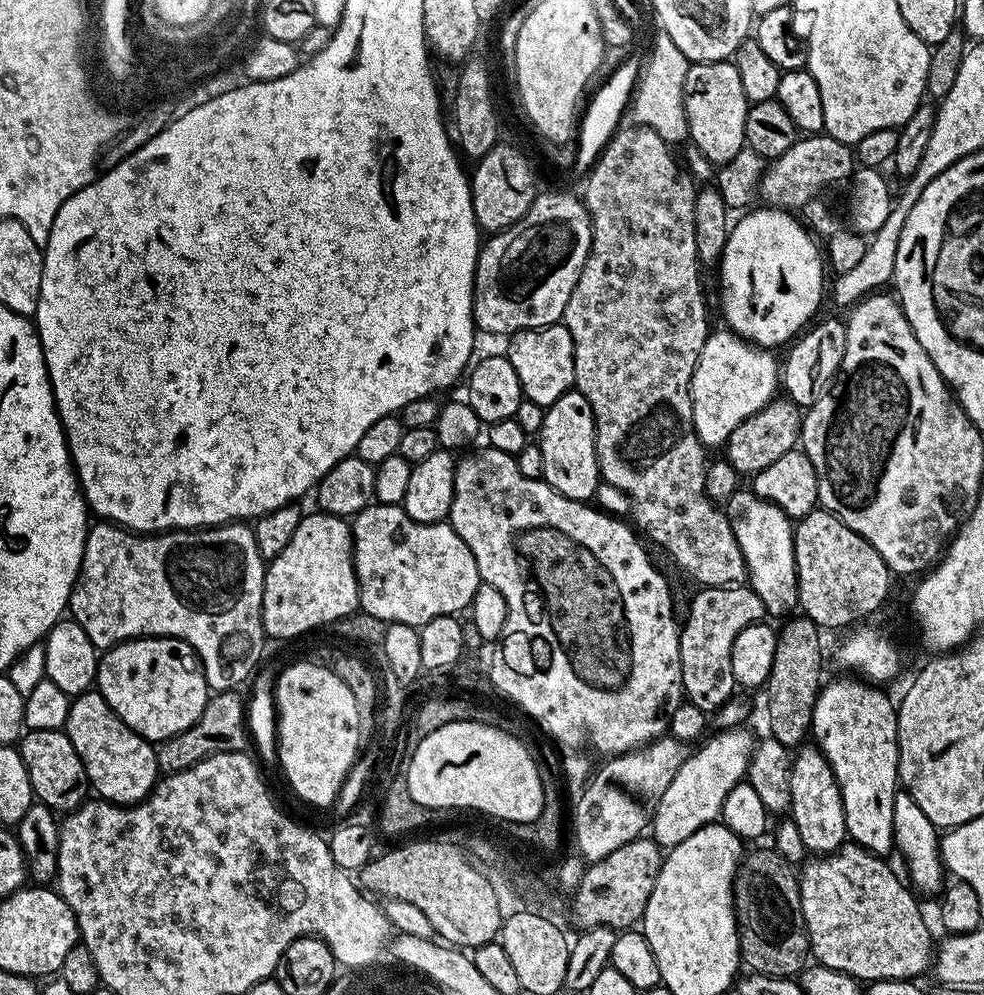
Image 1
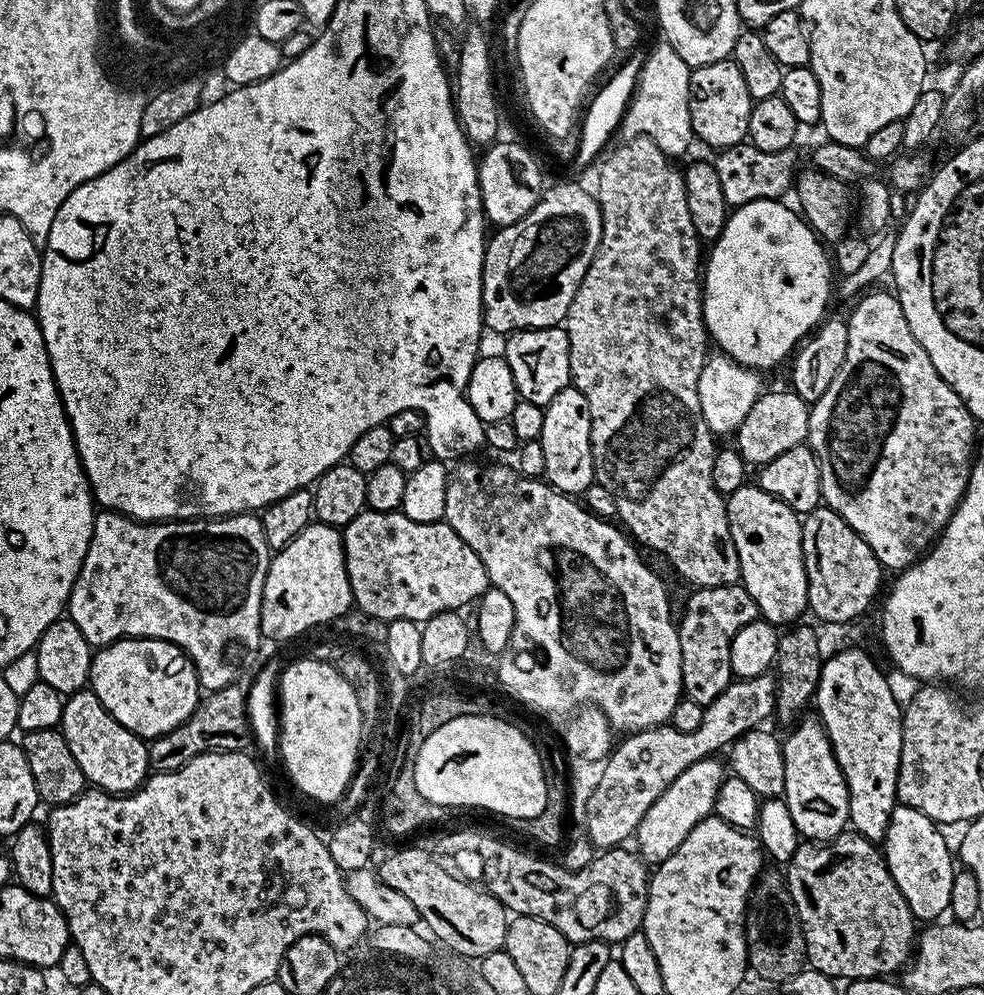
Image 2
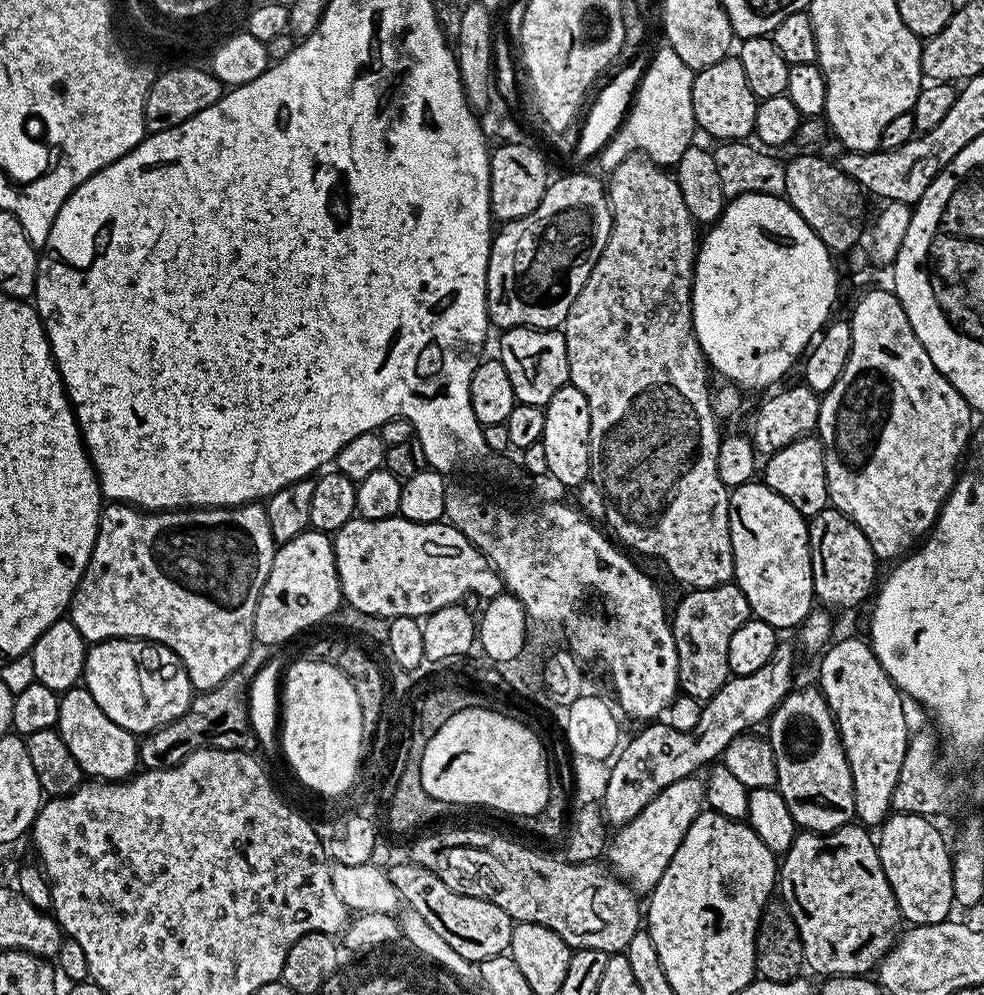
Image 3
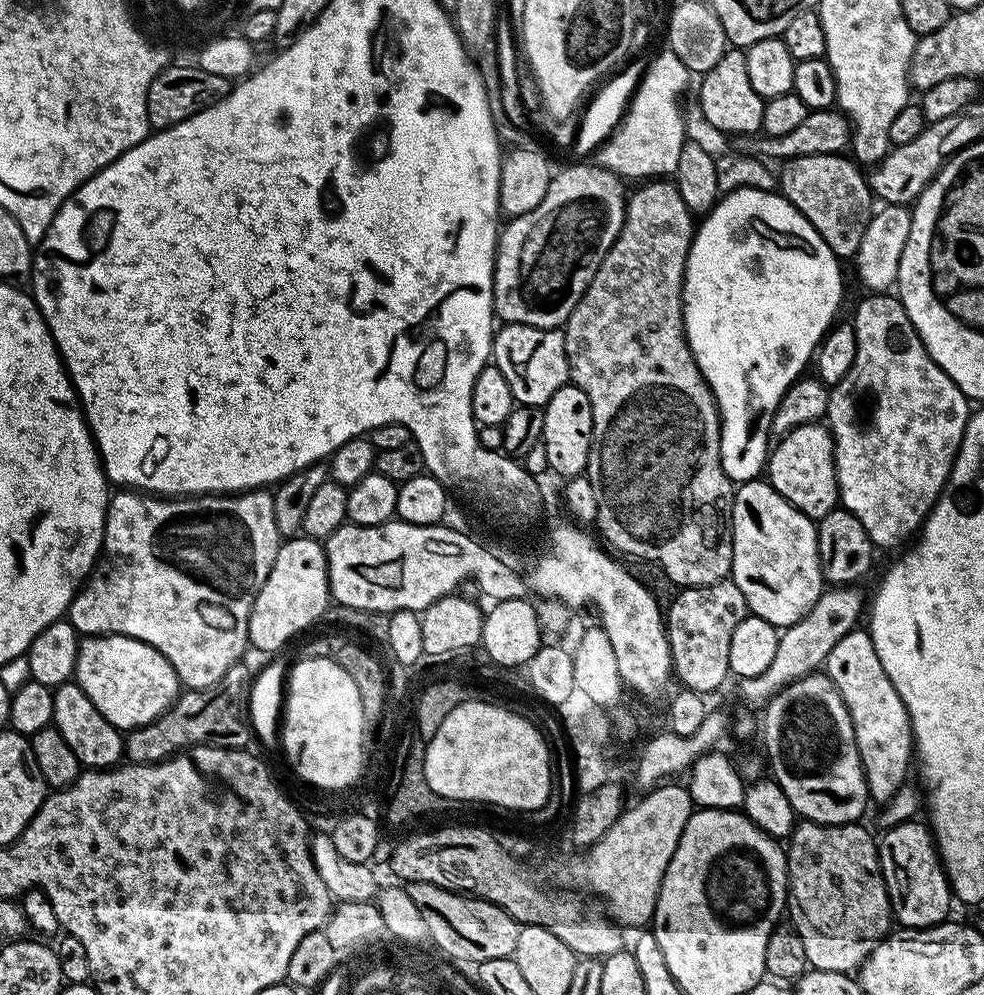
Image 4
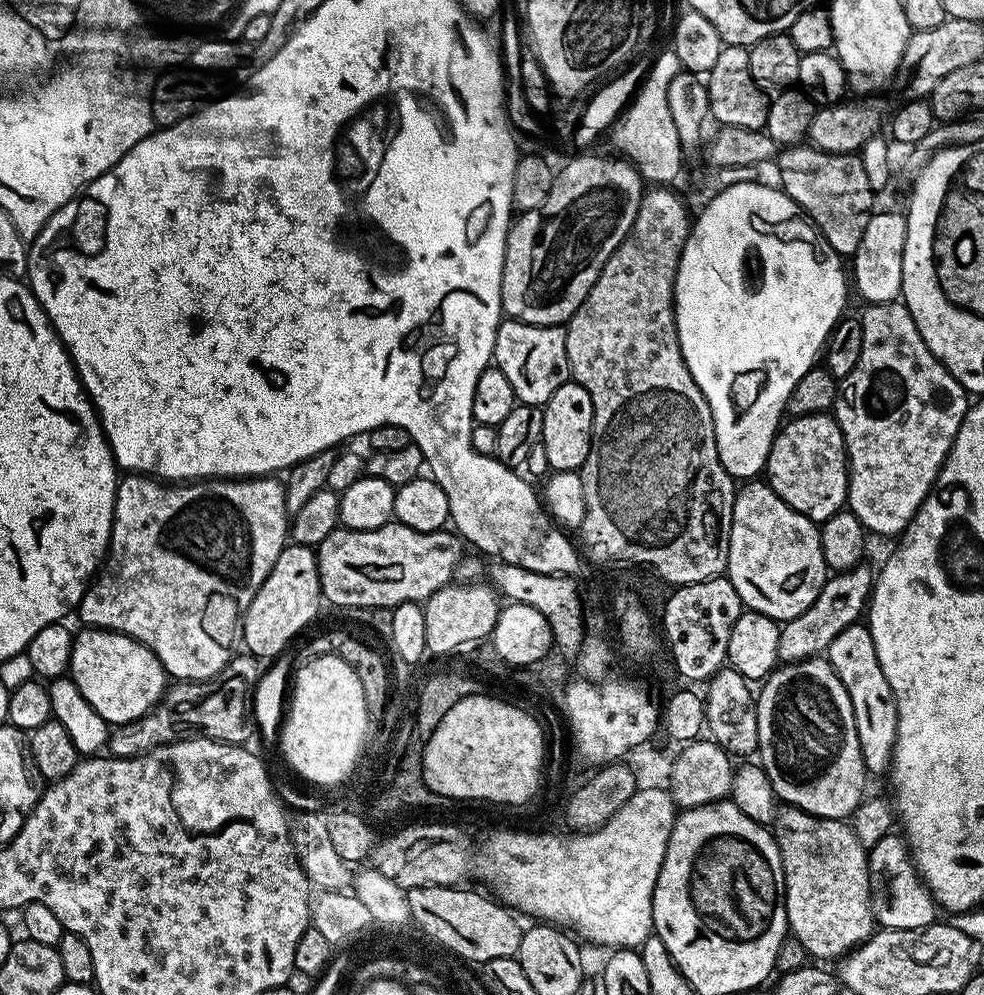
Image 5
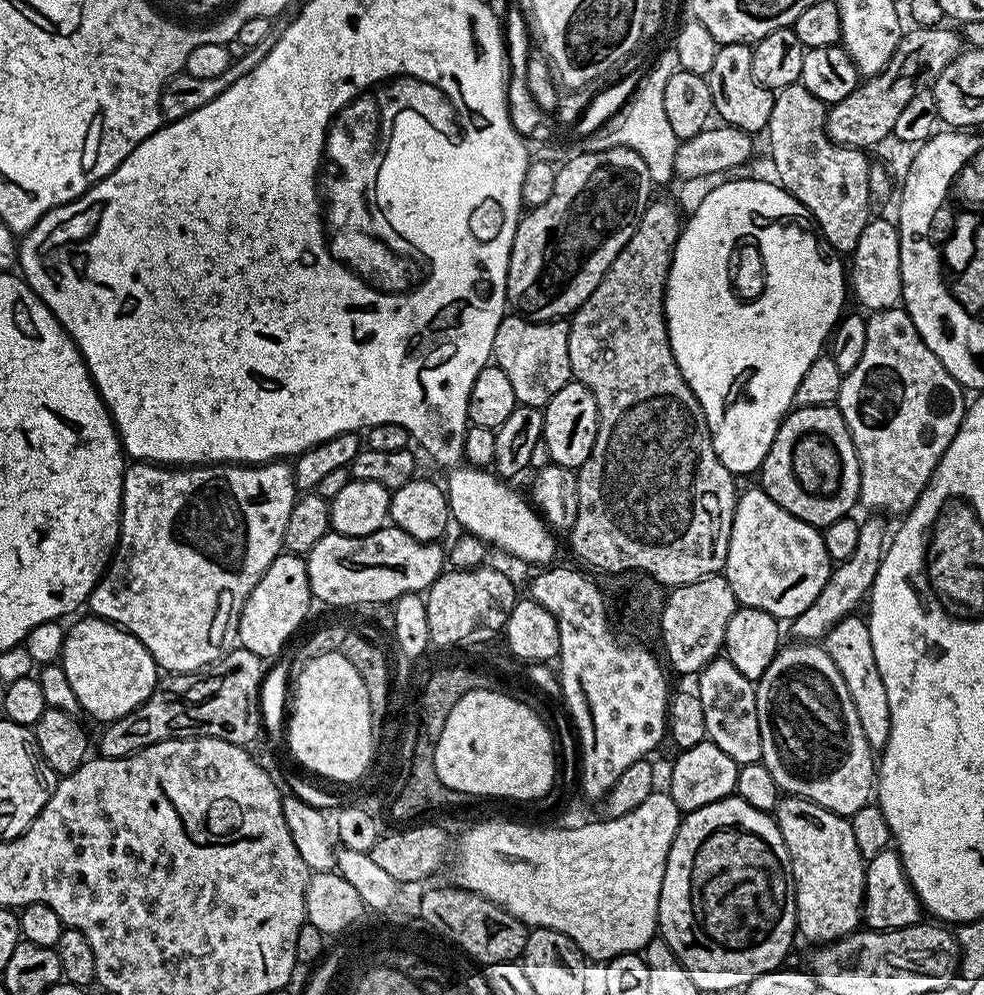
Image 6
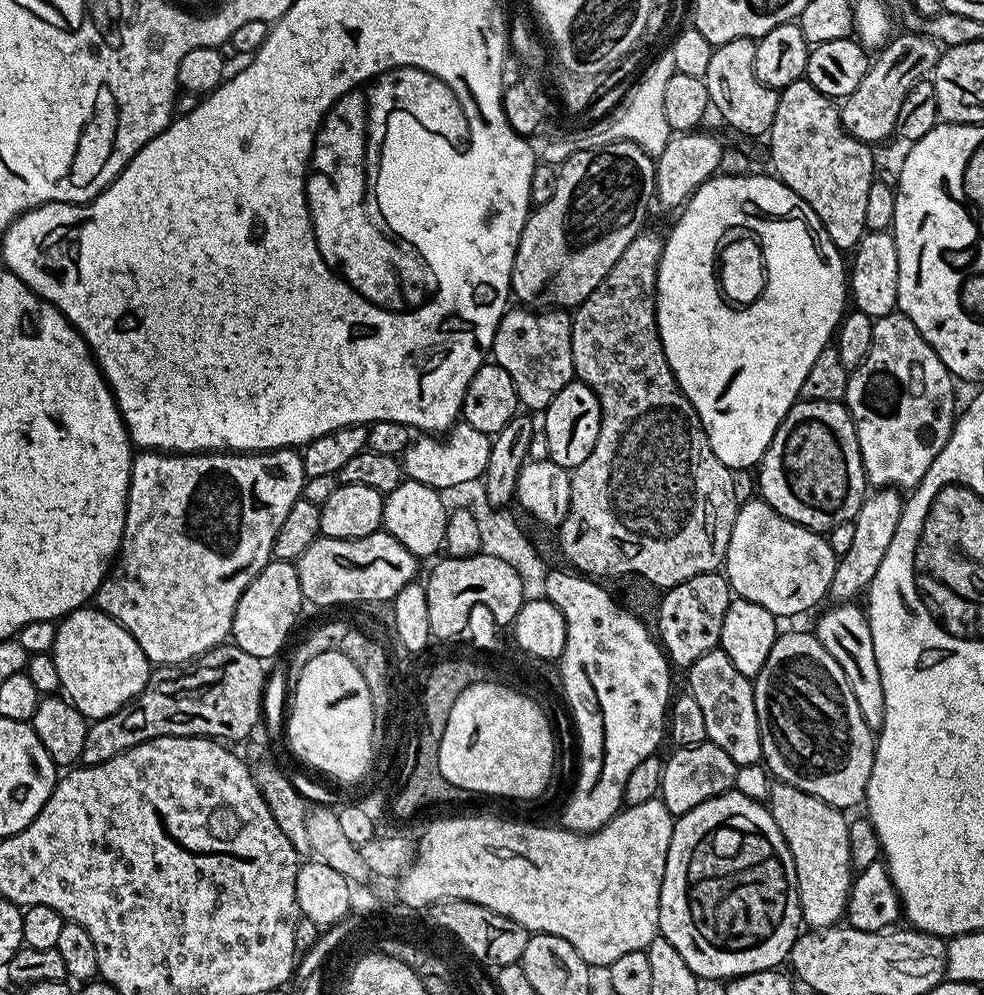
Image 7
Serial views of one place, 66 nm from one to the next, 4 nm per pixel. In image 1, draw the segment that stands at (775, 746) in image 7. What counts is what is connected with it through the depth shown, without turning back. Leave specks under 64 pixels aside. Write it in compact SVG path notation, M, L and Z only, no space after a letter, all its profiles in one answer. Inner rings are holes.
M815 746L801 747L792 757L790 818L798 826L807 851L812 854L835 852L845 843L848 831L842 810L842 794L826 758Z

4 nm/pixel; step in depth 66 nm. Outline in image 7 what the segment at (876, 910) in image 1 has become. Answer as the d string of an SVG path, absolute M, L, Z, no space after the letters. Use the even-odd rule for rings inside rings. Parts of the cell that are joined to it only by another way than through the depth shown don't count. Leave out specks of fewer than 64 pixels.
M783 782L773 783L769 787L766 807L794 862L803 923L809 929L839 925L848 911L848 895L854 879L850 858L849 817L841 809Z

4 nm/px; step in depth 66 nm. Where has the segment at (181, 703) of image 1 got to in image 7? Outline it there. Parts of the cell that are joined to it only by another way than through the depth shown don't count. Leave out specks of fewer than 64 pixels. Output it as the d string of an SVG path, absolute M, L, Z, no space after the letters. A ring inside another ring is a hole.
M95 606L75 608L57 623L51 654L58 669L60 692L89 722L131 704L150 675L150 662L142 646L118 621Z

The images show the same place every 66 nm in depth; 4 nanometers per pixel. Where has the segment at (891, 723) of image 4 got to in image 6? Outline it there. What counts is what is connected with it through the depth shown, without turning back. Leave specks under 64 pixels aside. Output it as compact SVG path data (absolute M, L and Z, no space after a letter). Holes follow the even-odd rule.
M853 614L842 618L842 622L838 622L834 630L824 637L822 644L828 649L834 666L838 666L838 674L842 674L846 690L850 690L850 702L854 702L854 710L858 710L858 722L862 722L862 734L866 734L866 742L873 750L882 750L890 738L890 698L886 698L882 674L878 674L868 621L861 617L859 620L858 617Z

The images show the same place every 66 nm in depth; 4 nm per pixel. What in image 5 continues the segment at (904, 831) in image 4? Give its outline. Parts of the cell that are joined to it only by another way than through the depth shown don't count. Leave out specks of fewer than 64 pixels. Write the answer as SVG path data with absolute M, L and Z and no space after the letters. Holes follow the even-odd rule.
M890 834L875 844L868 854L868 869L872 878L872 914L881 929L918 930L937 923L936 899L924 883L912 849L903 835Z

